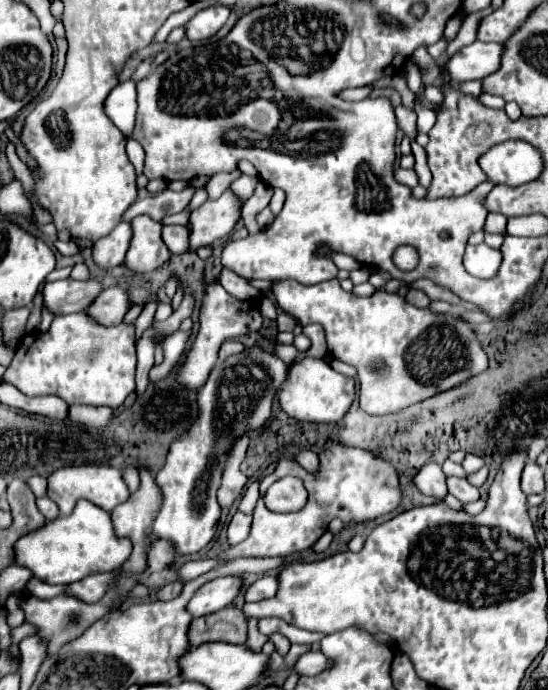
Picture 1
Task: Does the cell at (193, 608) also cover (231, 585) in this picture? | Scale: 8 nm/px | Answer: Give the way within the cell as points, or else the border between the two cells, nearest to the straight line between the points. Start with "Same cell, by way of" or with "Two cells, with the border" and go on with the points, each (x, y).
Same cell, by way of (213, 598)

